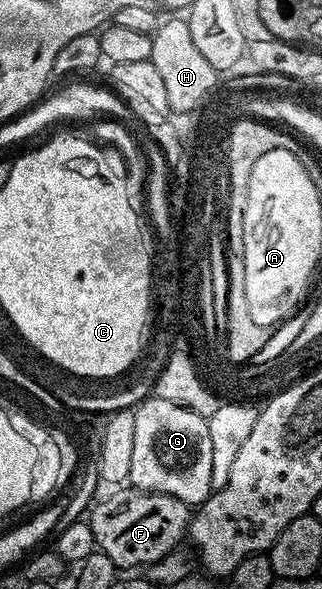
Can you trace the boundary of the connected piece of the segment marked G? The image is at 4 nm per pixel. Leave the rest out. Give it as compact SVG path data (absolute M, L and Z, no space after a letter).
M155 396L143 400L133 412L135 427L129 484L143 493L163 493L191 507L201 505L212 492L212 439L208 436L206 418Z

